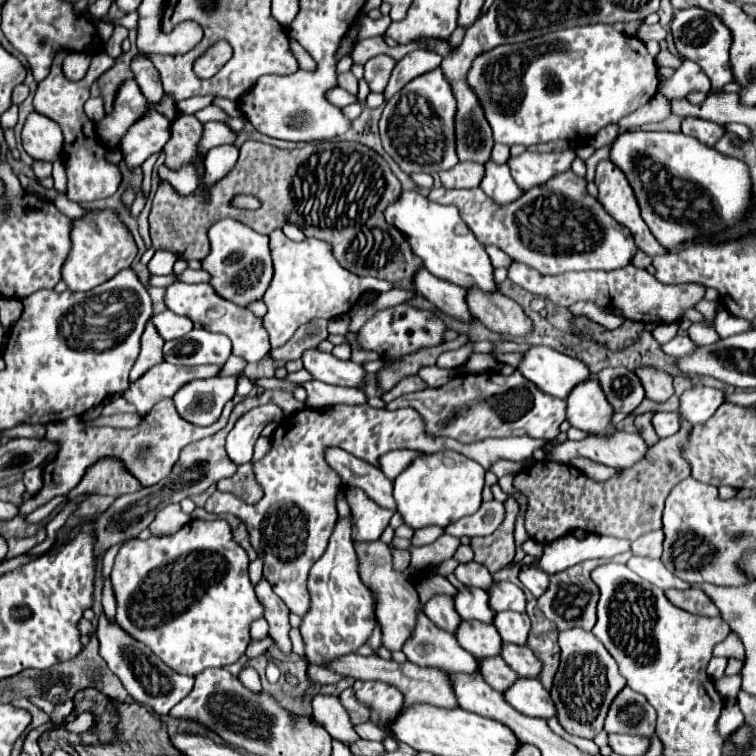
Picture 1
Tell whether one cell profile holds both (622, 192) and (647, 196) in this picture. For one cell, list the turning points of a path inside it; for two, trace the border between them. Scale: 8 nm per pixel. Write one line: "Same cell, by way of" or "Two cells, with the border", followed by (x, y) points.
Two cells, with the border (609, 160), (613, 161), (624, 172), (636, 196), (642, 219), (650, 228), (652, 235), (656, 237), (658, 243), (667, 250)

